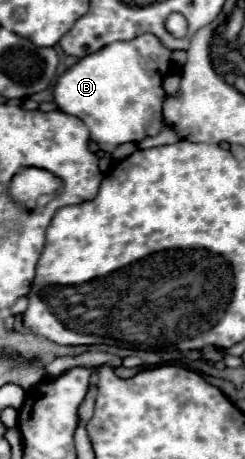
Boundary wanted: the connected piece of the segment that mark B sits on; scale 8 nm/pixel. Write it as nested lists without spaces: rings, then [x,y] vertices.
[[[140,34],[128,42],[114,42],[90,56],[84,56],[66,74],[62,74],[54,88],[54,100],[62,112],[80,118],[88,126],[90,138],[98,142],[104,152],[112,152],[124,142],[140,142],[148,136],[156,136],[162,130],[162,106],[168,96],[162,88],[162,80],[172,72],[172,68],[168,68],[170,64],[172,50],[166,48],[154,34]]]

